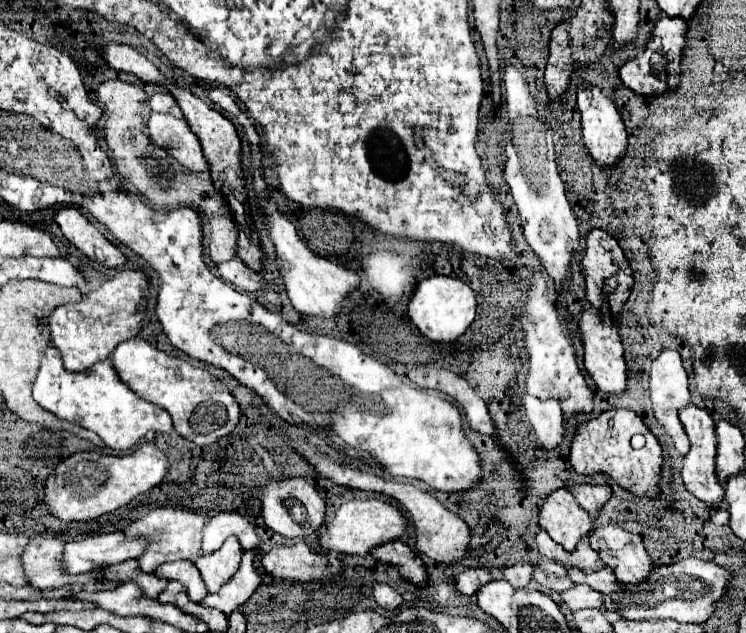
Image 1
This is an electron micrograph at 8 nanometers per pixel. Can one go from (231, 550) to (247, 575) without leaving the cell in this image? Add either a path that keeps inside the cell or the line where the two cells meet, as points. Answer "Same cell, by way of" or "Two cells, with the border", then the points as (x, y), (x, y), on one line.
Two cells, with the border (209, 594), (219, 592), (219, 590), (225, 585), (225, 582), (228, 582), (238, 572), (242, 560), (242, 555), (244, 554), (245, 550)

